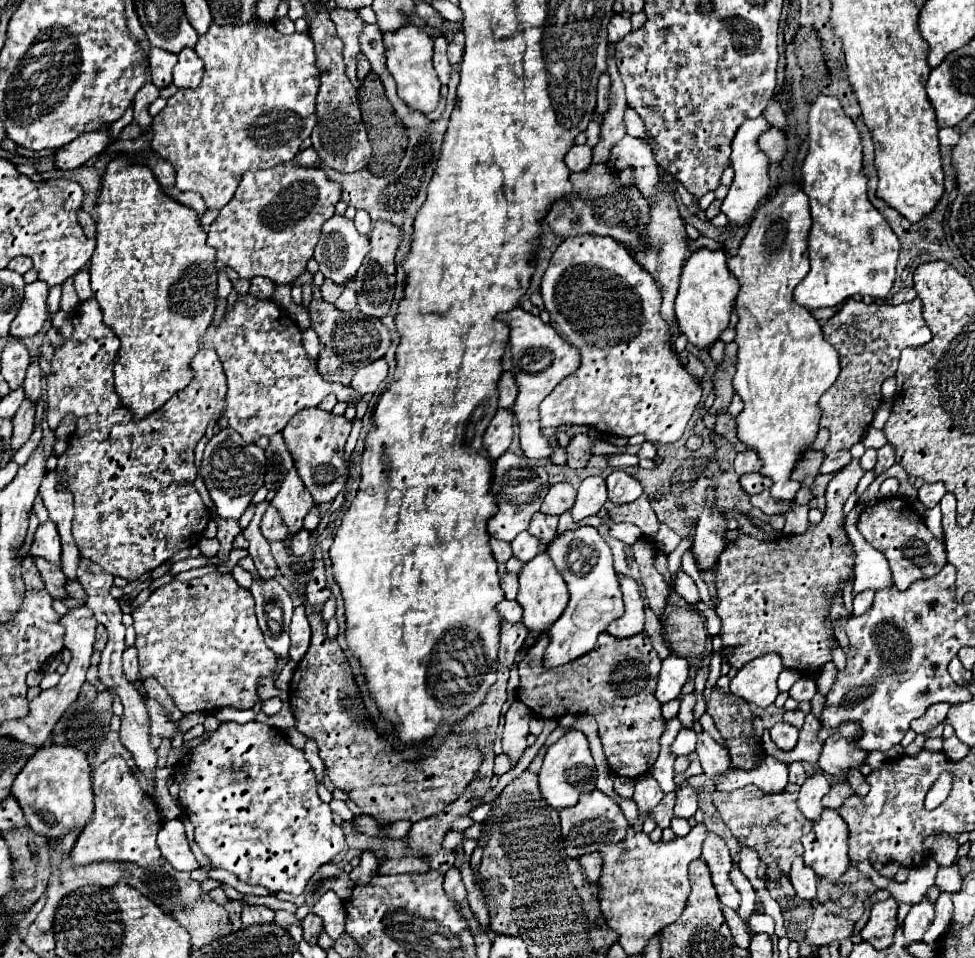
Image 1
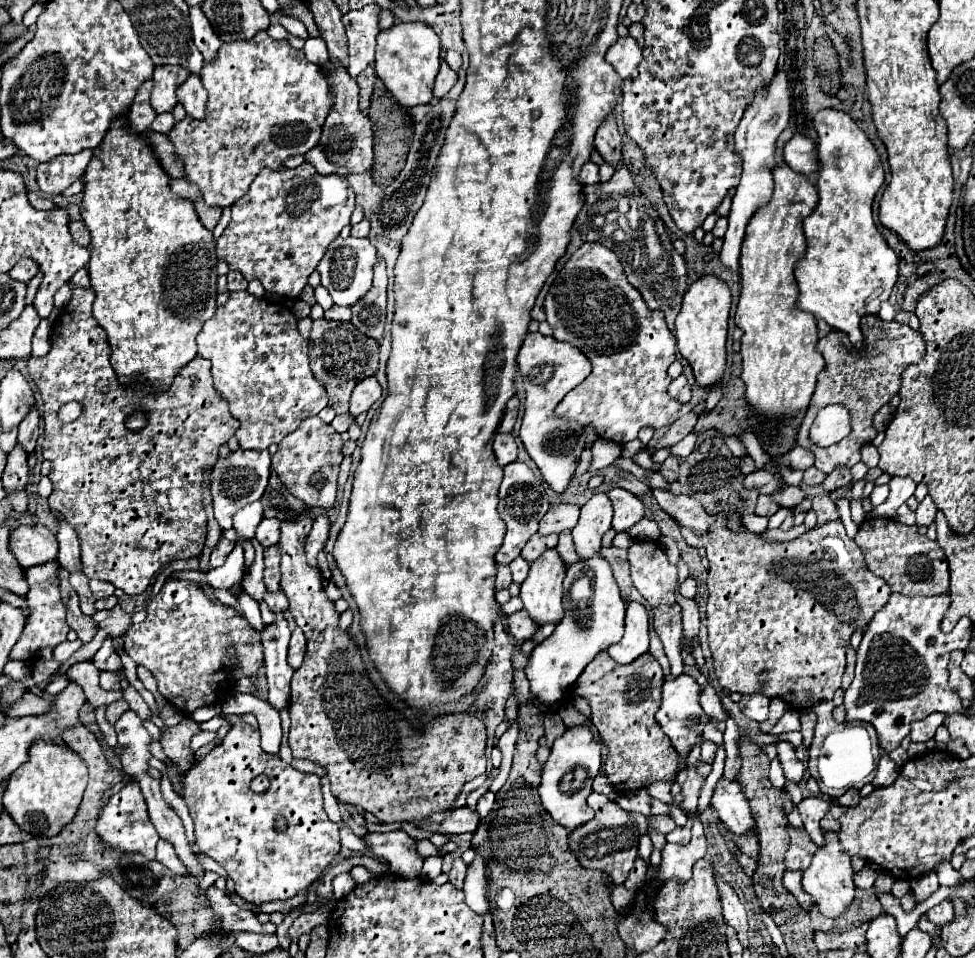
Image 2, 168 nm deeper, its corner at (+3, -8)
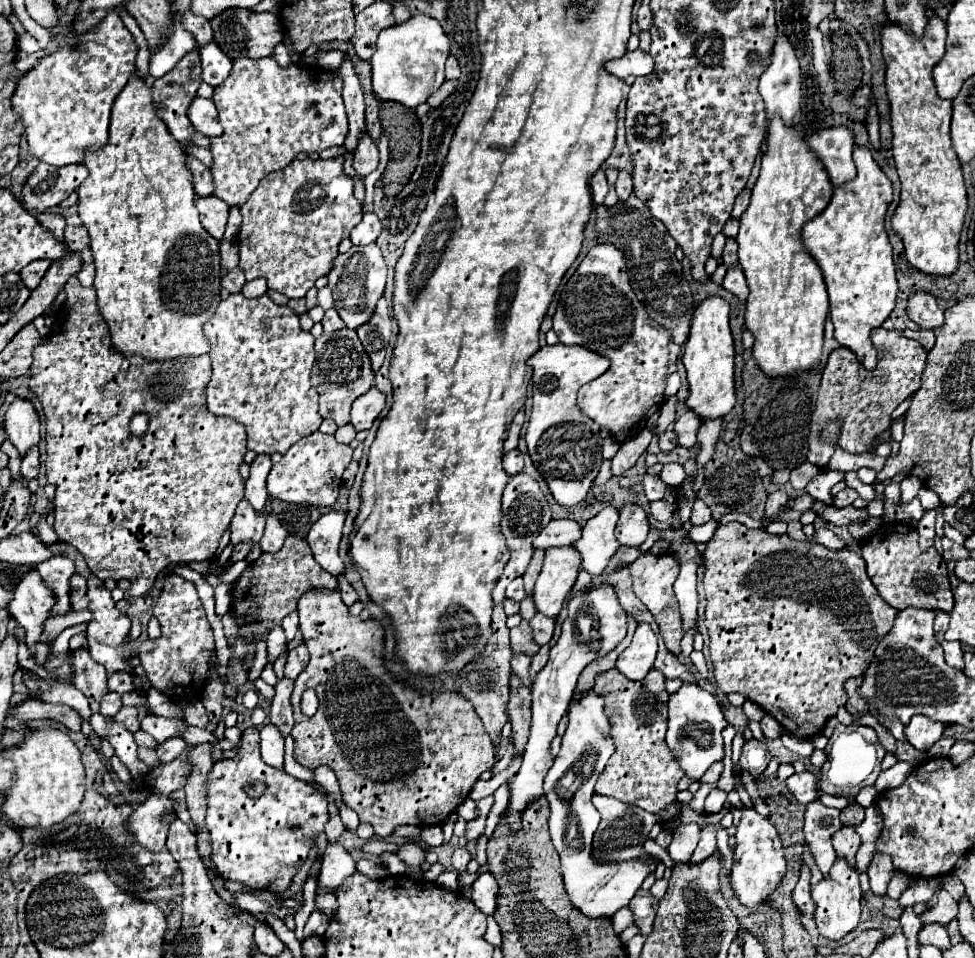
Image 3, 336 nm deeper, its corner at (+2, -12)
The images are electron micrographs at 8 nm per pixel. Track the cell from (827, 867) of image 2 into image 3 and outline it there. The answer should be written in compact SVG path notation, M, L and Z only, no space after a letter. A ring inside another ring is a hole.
M838 859L834 867L830 869L828 879L822 879L818 885L812 887L812 899L816 901L816 927L820 935L824 935L830 941L840 941L850 931L856 929L860 919L860 901L862 901L862 889L858 883L858 871L850 869L850 865L844 859Z

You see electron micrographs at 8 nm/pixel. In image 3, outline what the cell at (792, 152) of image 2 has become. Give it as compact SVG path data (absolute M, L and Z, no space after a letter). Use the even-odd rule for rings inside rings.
M844 125L824 129L812 135L808 139L808 145L826 165L834 187L840 187L842 183L852 181L856 177L856 167L852 161L852 149L854 149L852 129Z

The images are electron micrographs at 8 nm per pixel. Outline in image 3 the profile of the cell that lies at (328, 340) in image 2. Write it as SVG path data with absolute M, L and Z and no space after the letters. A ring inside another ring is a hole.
M340 329L334 333L322 333L316 339L316 361L312 367L312 385L320 395L320 415L324 419L336 421L336 425L346 425L350 421L350 407L356 397L372 387L374 371L370 359L356 335L356 331Z

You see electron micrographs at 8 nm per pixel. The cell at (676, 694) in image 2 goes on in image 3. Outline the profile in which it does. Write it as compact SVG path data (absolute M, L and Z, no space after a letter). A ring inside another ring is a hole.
M684 683L676 693L668 699L668 733L666 743L674 755L674 759L680 763L684 773L692 779L700 779L704 771L714 765L716 761L724 759L724 743L722 743L722 731L726 727L724 713L720 711L720 703L716 697L708 691L704 691L698 685Z

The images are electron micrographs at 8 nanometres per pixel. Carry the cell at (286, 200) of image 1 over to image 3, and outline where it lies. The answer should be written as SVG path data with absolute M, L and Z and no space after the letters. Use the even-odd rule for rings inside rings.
M344 157L332 159L304 159L292 161L288 167L270 173L258 189L248 197L248 201L240 207L242 211L242 227L238 233L240 245L240 267L246 273L246 279L252 281L256 277L268 279L268 287L276 289L290 299L300 299L314 287L314 281L322 275L328 275L332 269L332 261L338 255L338 245L342 239L350 235L358 221L362 221L362 207L354 199L354 181L344 173Z

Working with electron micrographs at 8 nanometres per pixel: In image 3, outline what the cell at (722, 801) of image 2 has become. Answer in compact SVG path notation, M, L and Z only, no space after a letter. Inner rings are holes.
M742 809L742 821L736 831L736 841L738 845L734 849L734 867L732 867L730 883L738 901L746 909L756 913L760 911L762 903L770 901L770 895L786 875L784 849L774 825L766 817L758 815L754 809Z

